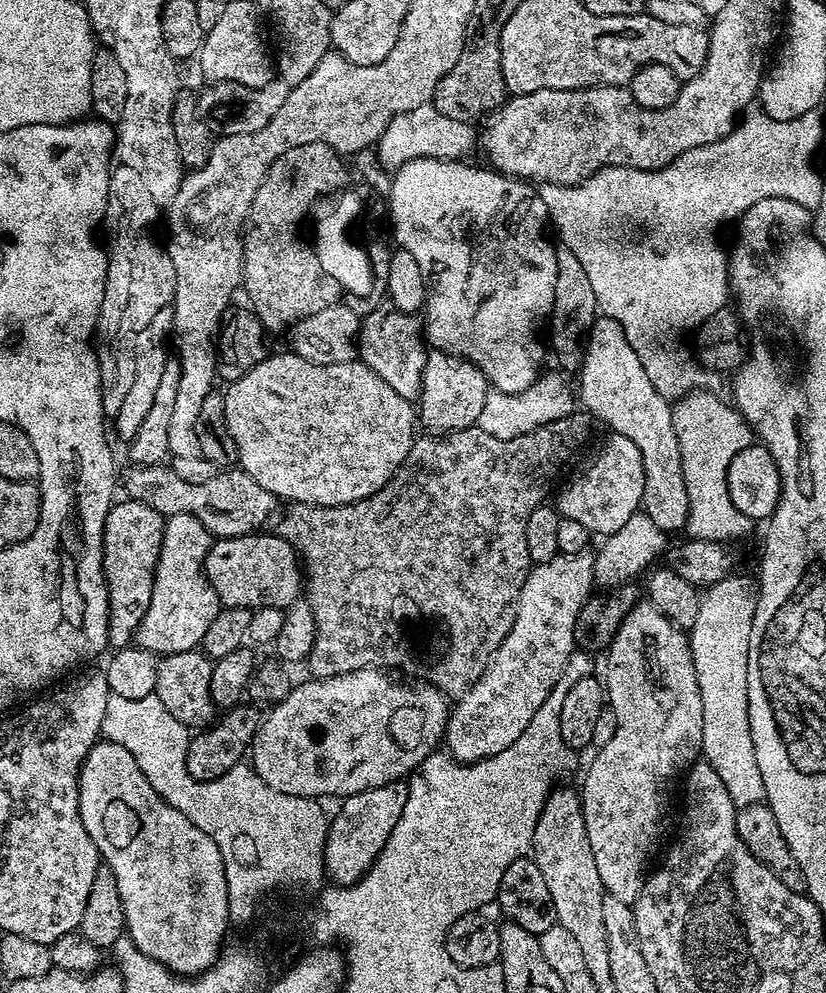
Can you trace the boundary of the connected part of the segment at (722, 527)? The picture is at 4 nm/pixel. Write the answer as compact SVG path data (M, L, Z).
M697 390L687 392L672 404L673 430L677 434L678 446L681 448L682 474L685 476L686 494L689 495L689 514L686 532L689 537L698 540L718 540L729 542L739 536L747 534L754 528L754 522L734 502L730 500L728 489L728 463L744 448L750 447L754 442L754 429L747 424L744 415L736 411L735 407L727 399L715 396L712 390Z

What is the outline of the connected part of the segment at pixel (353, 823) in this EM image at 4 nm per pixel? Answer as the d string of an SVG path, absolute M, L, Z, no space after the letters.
M404 780L393 784L383 784L370 790L362 790L353 796L345 796L339 801L340 809L331 817L328 825L328 837L324 843L323 871L333 885L354 884L370 870L378 858L386 838L394 830L398 818L402 818L402 806L406 806L408 785Z

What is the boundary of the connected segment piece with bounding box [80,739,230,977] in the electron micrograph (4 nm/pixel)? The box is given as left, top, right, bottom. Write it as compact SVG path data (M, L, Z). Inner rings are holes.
M101 739L88 751L84 764L80 767L80 813L82 814L82 826L86 826L86 834L90 834L94 846L100 851L101 861L108 864L110 870L114 870L114 879L118 881L118 895L122 898L124 931L127 939L132 939L133 946L142 955L157 960L155 963L159 967L167 968L169 972L175 972L178 976L199 976L201 972L205 972L219 958L226 944L224 935L227 934L228 928L230 929L226 870L218 846L205 832L198 830L198 826L194 826L194 822L190 822L190 818L186 818L186 814L174 810L174 806L167 804L156 793L154 786L150 786L150 782L146 782L146 774L142 774L142 770L138 770L138 762L134 762L134 754L130 754L130 750L126 750L126 746L118 746L105 739Z

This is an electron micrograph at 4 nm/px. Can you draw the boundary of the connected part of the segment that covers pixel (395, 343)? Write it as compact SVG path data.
M377 306L374 311L362 317L358 337L358 359L370 366L386 386L392 387L402 398L413 402L420 399L422 374L428 361L426 340L422 328L416 325L417 317L406 312L397 312L391 306Z

